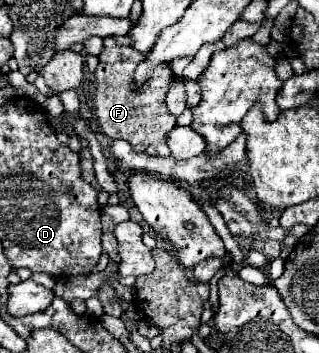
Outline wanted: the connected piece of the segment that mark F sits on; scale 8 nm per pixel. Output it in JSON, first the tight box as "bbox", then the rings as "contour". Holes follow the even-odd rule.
{"bbox":[79,37,175,151],"contour":[[[112,37],[104,38],[104,48],[99,55],[99,64],[93,79],[89,81],[89,91],[79,95],[83,99],[81,105],[89,105],[91,117],[89,123],[93,129],[103,131],[111,139],[125,139],[131,143],[133,151],[145,151],[145,147],[165,147],[165,133],[175,127],[175,117],[165,107],[165,93],[169,89],[169,83],[173,81],[173,71],[169,65],[157,67],[151,73],[151,79],[141,87],[131,91],[131,79],[133,69],[137,63],[145,59],[145,55],[139,55],[139,51],[129,46],[121,46]],[[119,51],[123,51],[123,61],[119,57]]]}

